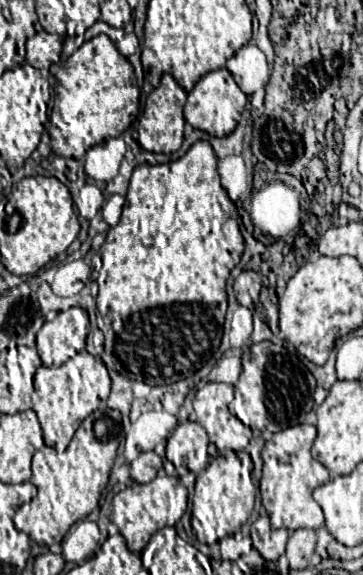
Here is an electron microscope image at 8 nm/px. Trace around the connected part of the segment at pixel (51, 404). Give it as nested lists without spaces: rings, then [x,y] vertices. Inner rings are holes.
[[[86,351],[78,353],[76,357],[72,357],[60,367],[40,367],[34,375],[34,395],[32,395],[34,407],[32,409],[36,411],[38,421],[42,425],[44,443],[56,449],[58,453],[62,453],[70,445],[80,423],[92,411],[96,411],[102,403],[102,397],[108,399],[109,394],[110,375],[107,368],[104,367],[103,361]]]

